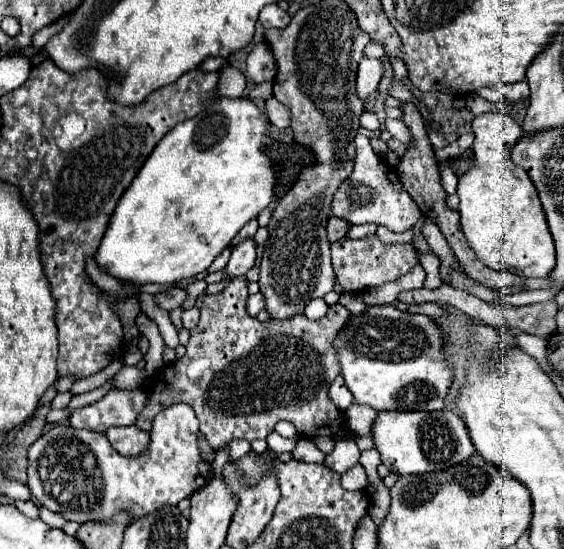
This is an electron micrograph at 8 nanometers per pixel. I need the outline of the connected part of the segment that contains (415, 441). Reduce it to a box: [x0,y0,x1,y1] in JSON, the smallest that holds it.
[373,409,475,475]

